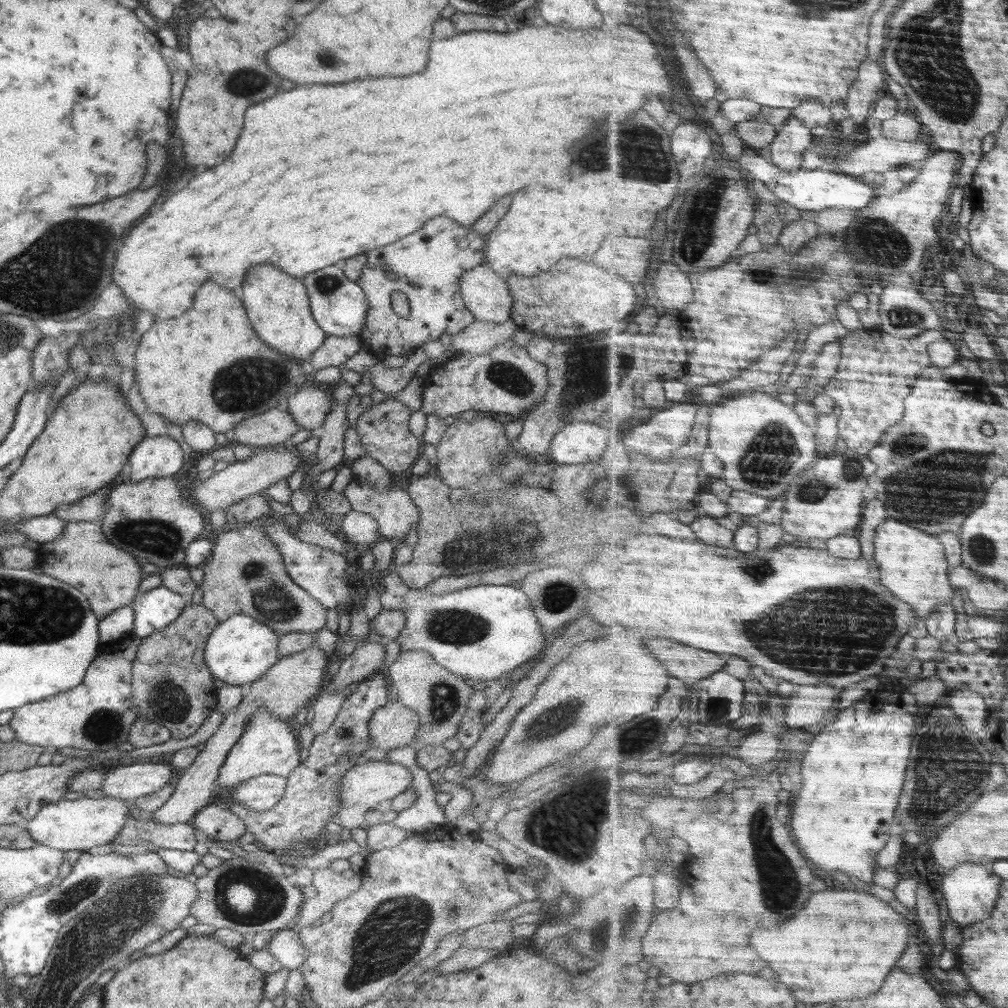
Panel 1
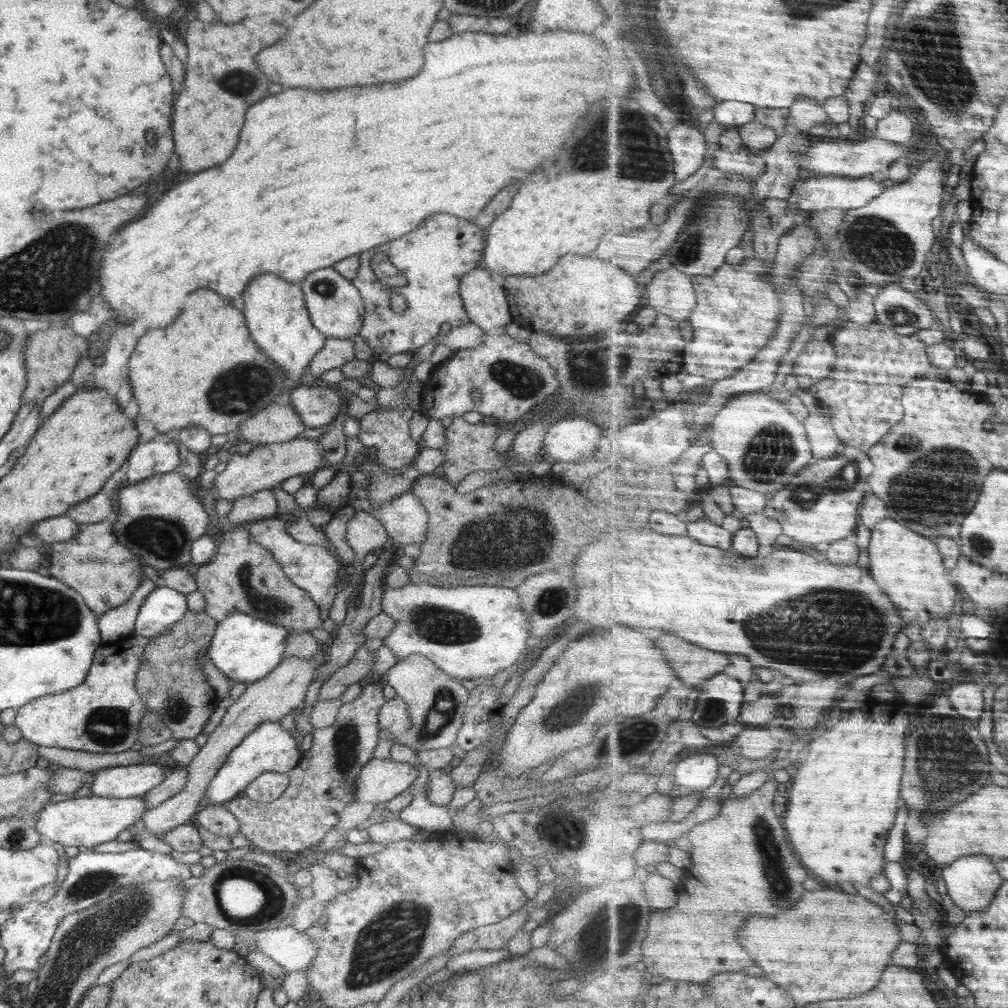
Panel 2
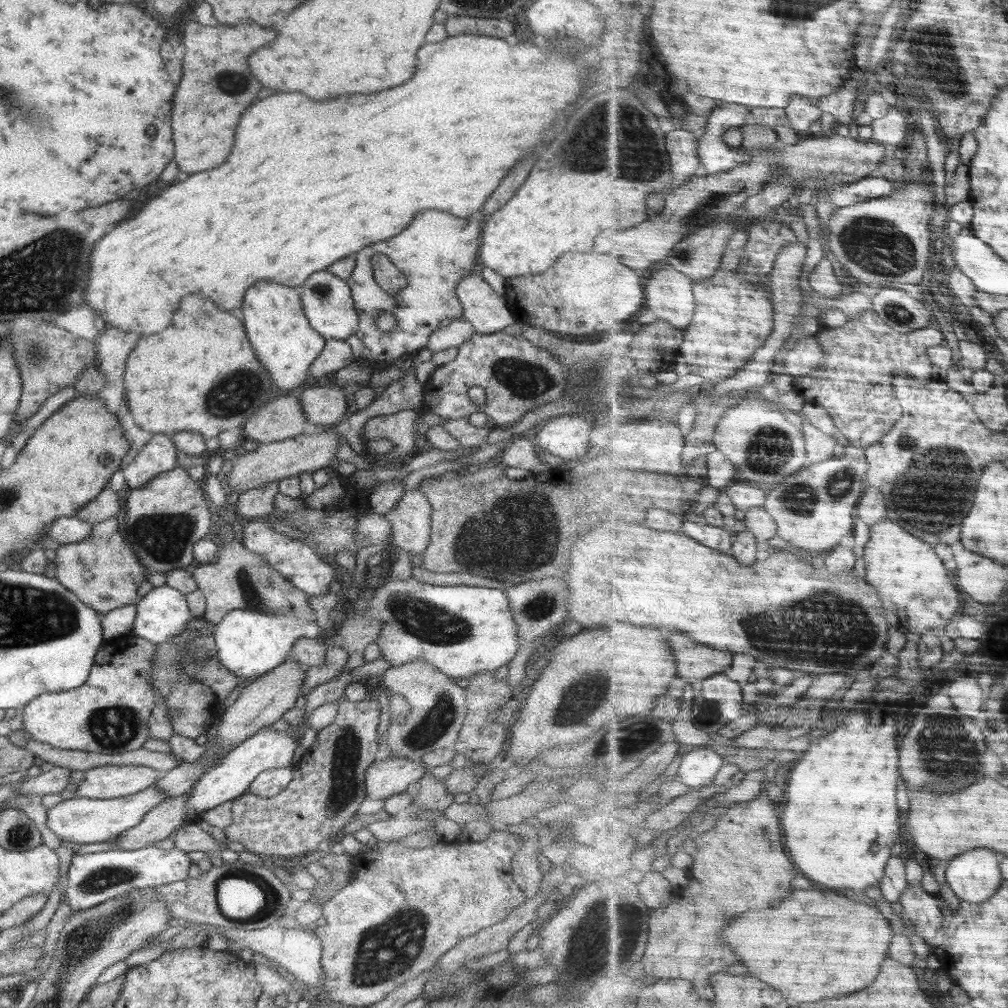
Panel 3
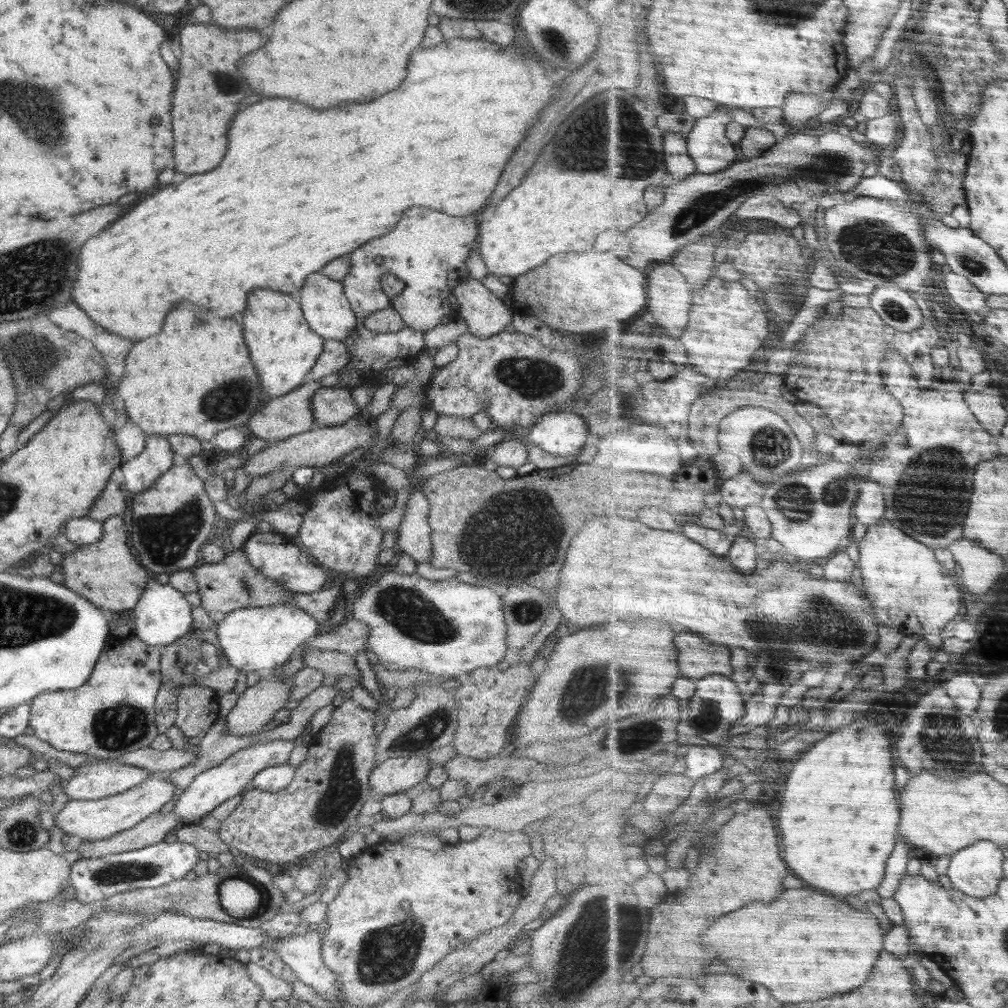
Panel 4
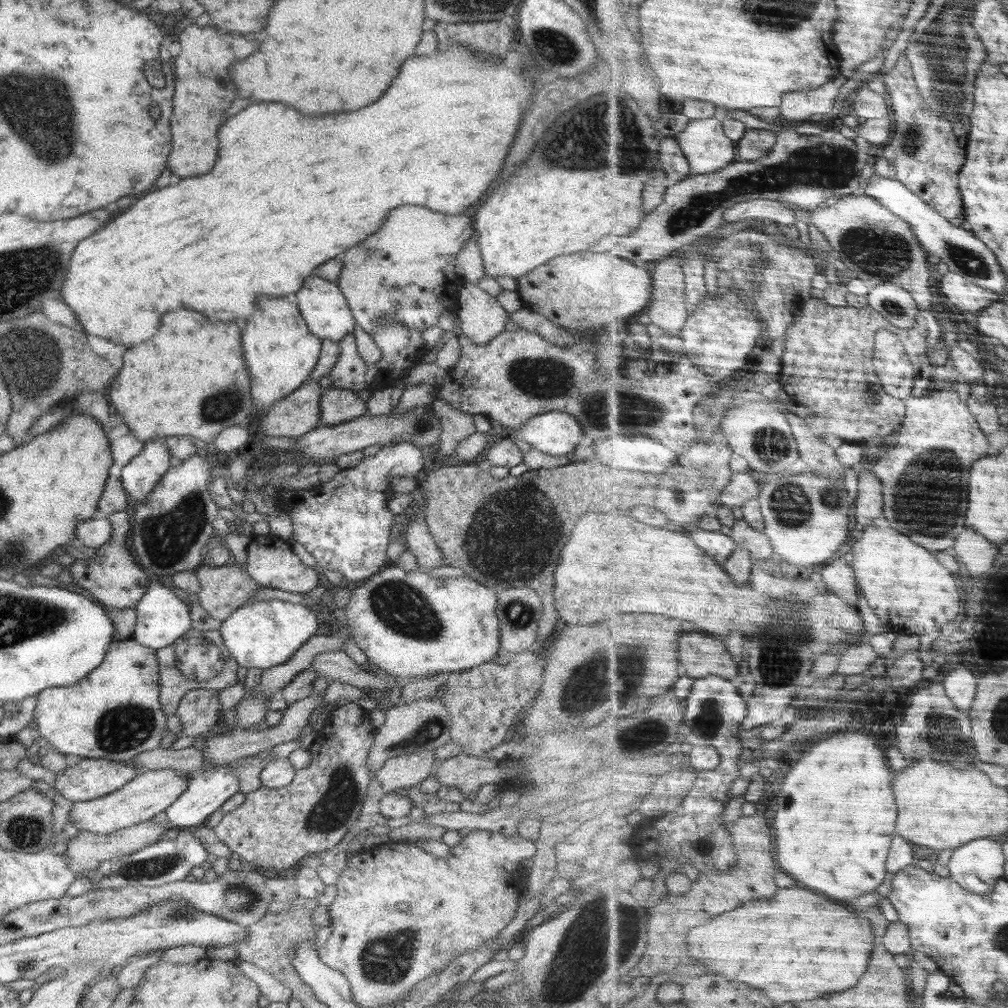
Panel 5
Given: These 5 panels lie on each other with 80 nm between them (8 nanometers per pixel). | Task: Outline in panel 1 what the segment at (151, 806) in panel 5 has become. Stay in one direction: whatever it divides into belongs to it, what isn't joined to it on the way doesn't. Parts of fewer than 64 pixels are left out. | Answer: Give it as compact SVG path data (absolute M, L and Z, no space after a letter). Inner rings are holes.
M90 794L77 800L65 800L43 806L29 821L25 829L36 844L49 846L56 850L79 850L105 845L122 830L125 820L130 816L126 800Z

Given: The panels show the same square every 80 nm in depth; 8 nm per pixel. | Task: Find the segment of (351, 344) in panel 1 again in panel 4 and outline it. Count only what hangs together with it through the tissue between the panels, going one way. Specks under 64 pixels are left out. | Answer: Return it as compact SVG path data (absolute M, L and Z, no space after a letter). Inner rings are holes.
M325 339L323 351L309 372L309 379L320 381L320 378L324 378L328 374L341 372L343 366L346 366L347 358L349 358L349 354L346 351L345 343L334 339Z

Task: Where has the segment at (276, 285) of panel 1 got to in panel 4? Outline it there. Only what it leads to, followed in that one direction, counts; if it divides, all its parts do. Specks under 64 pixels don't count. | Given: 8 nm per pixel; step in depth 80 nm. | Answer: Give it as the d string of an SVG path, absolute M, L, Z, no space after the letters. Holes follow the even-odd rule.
M254 290L248 294L248 306L242 320L244 320L244 340L248 344L250 358L263 386L261 389L269 399L289 393L309 379L309 372L323 351L325 339L309 327L296 295L275 290Z

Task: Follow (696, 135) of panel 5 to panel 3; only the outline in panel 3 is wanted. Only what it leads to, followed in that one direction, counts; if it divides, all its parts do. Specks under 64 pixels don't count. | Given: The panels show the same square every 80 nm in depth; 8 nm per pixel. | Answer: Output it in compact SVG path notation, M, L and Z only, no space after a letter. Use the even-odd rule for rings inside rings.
M720 103L708 117L706 127L698 130L703 173L714 175L751 163L750 157L742 158L737 150L726 148L724 137L731 128L749 124L751 109L743 104Z

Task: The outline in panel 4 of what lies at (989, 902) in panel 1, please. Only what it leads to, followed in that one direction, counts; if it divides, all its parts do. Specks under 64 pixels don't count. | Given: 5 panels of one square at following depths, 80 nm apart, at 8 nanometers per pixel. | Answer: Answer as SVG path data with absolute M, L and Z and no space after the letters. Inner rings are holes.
M984 840L957 852L952 858L947 875L958 890L988 898L1001 888L1005 875L1006 849Z

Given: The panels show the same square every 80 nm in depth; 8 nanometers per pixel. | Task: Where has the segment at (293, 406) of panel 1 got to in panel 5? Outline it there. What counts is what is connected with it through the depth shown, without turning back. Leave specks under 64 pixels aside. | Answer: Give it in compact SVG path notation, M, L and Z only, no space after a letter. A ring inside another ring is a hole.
M332 386L323 389L320 395L320 427L330 427L336 424L340 424L350 419L355 419L360 415L367 413L366 400L362 400L356 393L356 391L348 389L337 389Z

